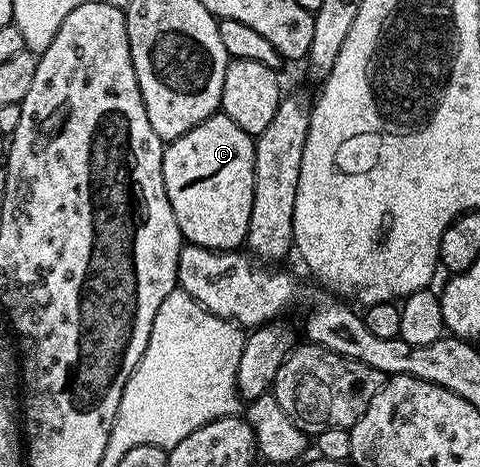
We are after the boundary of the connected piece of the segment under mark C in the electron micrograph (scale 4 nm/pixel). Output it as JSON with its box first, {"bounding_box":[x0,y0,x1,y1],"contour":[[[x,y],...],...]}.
{"bounding_box":[163,112,254,250],"contour":[[[218,112],[165,146],[163,184],[171,212],[175,212],[175,220],[181,229],[181,237],[188,245],[202,246],[208,250],[235,250],[244,243],[253,203],[254,145],[251,135],[239,128],[235,120]]]}

